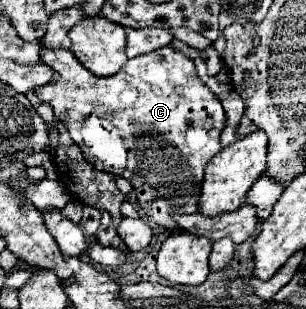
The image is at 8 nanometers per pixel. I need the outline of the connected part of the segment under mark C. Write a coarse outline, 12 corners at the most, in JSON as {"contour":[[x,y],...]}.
{"contour":[[164,46],[106,78],[42,48],[36,88],[140,208],[198,212],[226,114]]}

